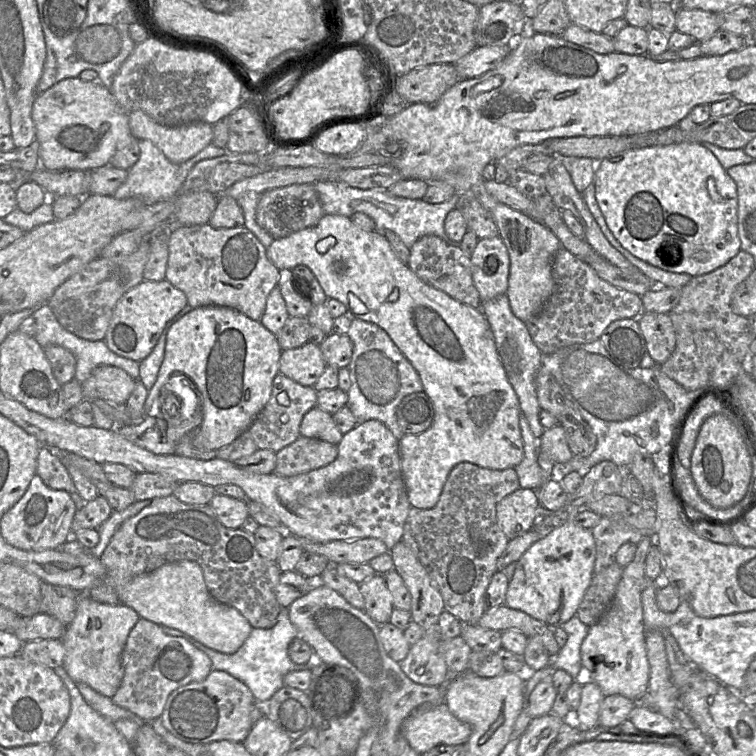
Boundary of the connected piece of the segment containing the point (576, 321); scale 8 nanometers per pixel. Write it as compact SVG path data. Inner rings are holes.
M560 247L552 262L553 291L541 311L525 322L530 336L542 352L552 354L574 344L599 339L614 321L636 318L643 312L642 296L618 288L600 278L592 267L569 250Z

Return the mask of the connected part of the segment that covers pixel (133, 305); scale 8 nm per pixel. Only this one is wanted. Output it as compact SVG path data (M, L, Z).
M166 279L144 280L117 302L104 341L109 349L119 356L141 362L156 346L167 322L187 304L185 293Z

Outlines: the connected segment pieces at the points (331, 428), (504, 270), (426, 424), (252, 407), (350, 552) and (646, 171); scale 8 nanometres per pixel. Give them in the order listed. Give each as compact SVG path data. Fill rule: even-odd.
M318 406L308 411L300 425L301 436L316 438L338 445L343 435L337 428L330 413L322 410Z
M500 236L479 239L470 261L473 283L481 304L506 294L510 257Z
M424 391L414 392L402 399L396 416L404 434L420 434L432 425L434 407Z
M228 307L194 308L175 322L168 331L165 357L157 380L148 392L144 407L151 403L154 396L159 396L163 408L164 396L166 401L166 390L173 384L173 382L170 383L170 378L184 375L200 392L204 403L203 422L188 434L190 442L197 449L217 451L247 432L269 401L274 378L279 374L281 353L282 348L278 343L277 336L266 329L260 321L252 320L245 314Z
M299 538L304 549L311 553L325 556L330 564L368 563L373 558L389 552L386 544L376 538L357 540L334 540L327 543L314 542Z
M701 143L641 147L605 158L597 162L594 189L607 226L620 244L665 271L699 276L723 266L741 250L736 183Z

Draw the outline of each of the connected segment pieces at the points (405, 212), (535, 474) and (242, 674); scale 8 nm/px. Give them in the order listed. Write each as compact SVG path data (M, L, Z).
M333 179L320 180L313 184L324 215L332 214L351 217L354 213L362 212L373 219L377 231L393 231L400 237L408 249L425 235L437 236L450 245L460 247L459 243L451 240L444 230L445 218L448 212L455 208L459 197L458 193L455 193L445 202L431 204L423 199L408 199L394 196L385 188L360 189Z
M520 412L519 426L523 440L524 456L514 467L520 488L538 490L546 481L538 464L538 441L529 427L526 417Z
M288 607L281 609L277 617L277 622L272 628L252 628L250 635L243 645L232 654L221 653L210 649L178 629L167 626L160 627L165 634L182 637L197 649L204 652L211 660L214 670L225 671L242 681L252 692L256 702L259 704L266 704L284 686L283 678L287 673L311 669L311 666L307 664L295 664L289 658L289 644L299 637L299 632L290 621Z

